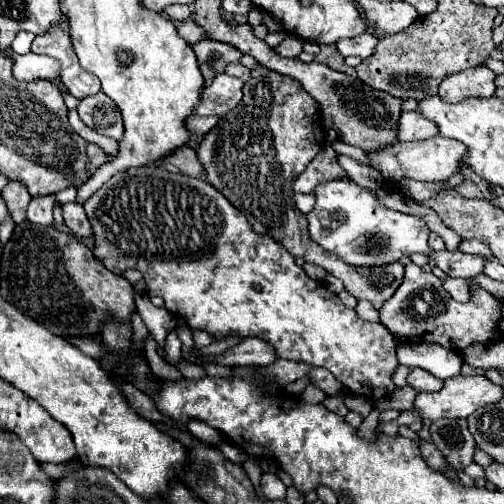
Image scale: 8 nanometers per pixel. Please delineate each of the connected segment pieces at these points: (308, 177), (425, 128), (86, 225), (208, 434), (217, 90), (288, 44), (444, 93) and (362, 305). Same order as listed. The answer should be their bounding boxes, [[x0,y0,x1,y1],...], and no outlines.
[[294,146,350,194],[398,112,438,142],[62,202,92,238],[188,420,222,442],[196,72,244,116],[274,34,304,58],[440,66,496,102],[356,302,378,322]]

